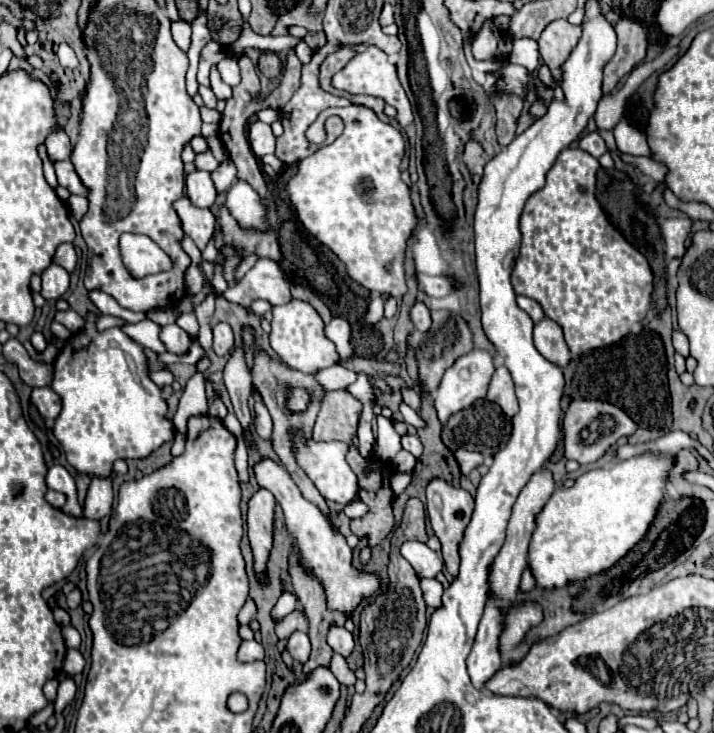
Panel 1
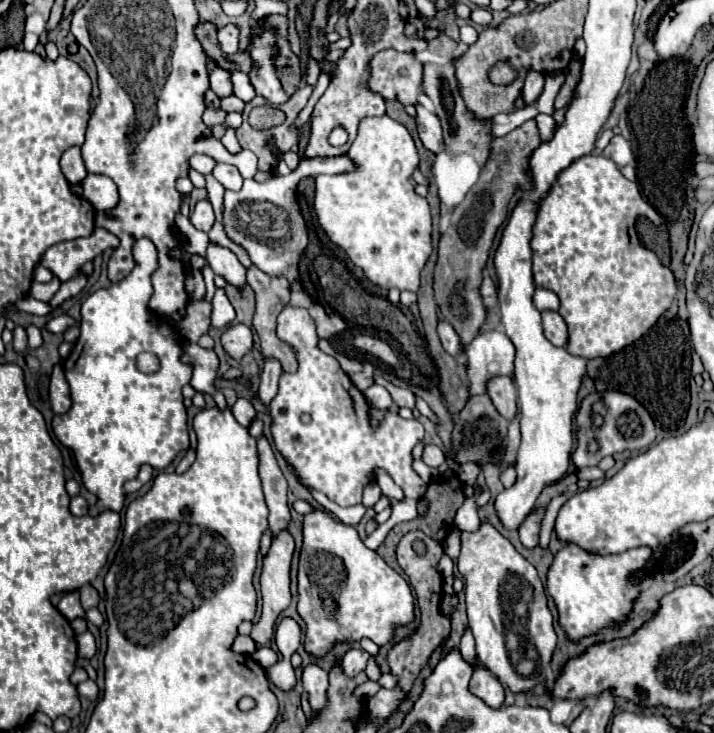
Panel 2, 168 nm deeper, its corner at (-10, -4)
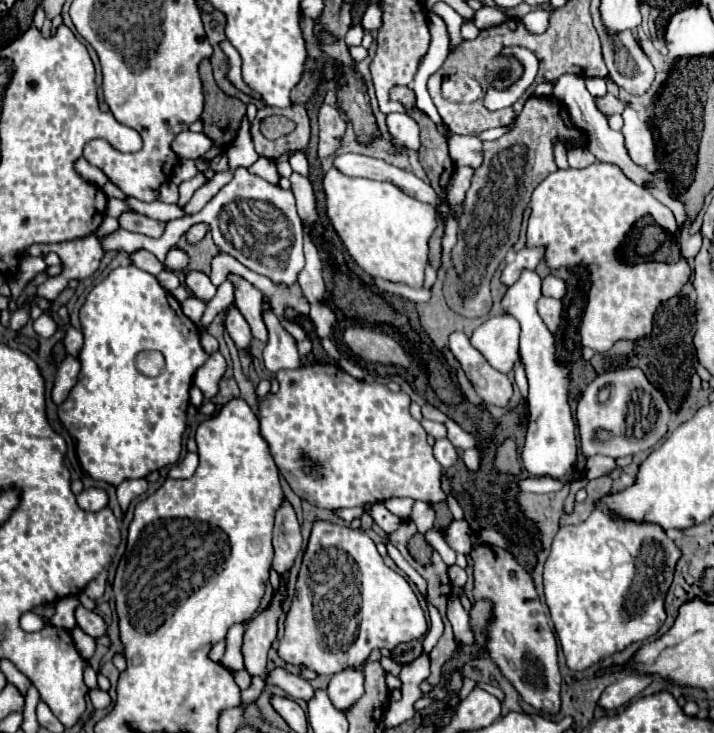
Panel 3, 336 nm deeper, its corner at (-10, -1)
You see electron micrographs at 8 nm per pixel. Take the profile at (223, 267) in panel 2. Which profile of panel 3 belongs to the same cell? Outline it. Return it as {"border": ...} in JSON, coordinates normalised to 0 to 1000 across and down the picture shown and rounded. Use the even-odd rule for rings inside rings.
{"border":[[[325,374],[325,377],[319,377],[319,382],[331,387],[328,415],[339,426],[345,439],[350,442],[356,461],[373,467],[375,464],[375,450],[373,450],[373,442],[367,437],[367,398],[336,377]]]}

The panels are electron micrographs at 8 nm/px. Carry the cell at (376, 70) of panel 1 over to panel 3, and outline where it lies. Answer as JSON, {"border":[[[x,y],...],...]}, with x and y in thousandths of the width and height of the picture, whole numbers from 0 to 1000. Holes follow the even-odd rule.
{"border":[[[633,183],[627,196],[630,216],[639,221],[639,226],[658,226],[667,232],[675,224],[675,194],[669,186]]]}

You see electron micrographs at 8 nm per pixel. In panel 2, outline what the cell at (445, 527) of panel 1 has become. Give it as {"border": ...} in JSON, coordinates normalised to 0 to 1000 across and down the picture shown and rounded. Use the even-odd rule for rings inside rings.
{"border":[[[681,705],[664,727],[647,724],[641,779],[650,793],[655,850],[667,869],[669,899],[700,924],[717,945],[751,943],[765,932],[762,910],[779,883],[776,842],[751,776],[706,735]]]}

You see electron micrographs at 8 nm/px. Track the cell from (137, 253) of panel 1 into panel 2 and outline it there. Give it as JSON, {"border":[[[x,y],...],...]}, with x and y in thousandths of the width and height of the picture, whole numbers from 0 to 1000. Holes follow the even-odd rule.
{"border":[[[193,326],[185,337],[190,364],[168,386],[151,394],[137,394],[115,413],[112,460],[104,468],[98,484],[90,492],[90,512],[98,525],[101,555],[90,566],[73,572],[73,588],[78,599],[101,613],[118,664],[137,678],[134,689],[126,692],[123,703],[137,703],[143,697],[168,700],[174,692],[174,659],[188,653],[193,637],[207,632],[216,640],[232,640],[252,615],[263,613],[263,583],[261,583],[261,555],[255,550],[255,528],[266,520],[266,501],[252,495],[255,460],[244,443],[221,438],[210,430],[204,413],[213,402],[213,370],[221,364],[221,342],[210,326]],[[216,482],[224,492],[221,506],[199,509],[190,501],[190,484]]]}

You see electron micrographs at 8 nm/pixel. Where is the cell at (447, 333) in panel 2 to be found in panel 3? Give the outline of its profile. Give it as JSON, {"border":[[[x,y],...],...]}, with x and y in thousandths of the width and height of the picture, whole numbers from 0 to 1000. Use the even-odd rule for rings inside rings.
{"border":[[[633,453],[630,456],[630,480],[644,491],[647,505],[653,508],[655,518],[667,529],[669,540],[683,554],[711,554],[717,540],[717,521],[709,510],[697,508],[661,475],[655,458],[650,453]]]}

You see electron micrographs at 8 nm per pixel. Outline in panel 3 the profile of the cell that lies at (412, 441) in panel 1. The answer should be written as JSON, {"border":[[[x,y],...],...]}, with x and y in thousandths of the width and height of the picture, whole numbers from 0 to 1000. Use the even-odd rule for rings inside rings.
{"border":[[[625,598],[611,600],[611,606],[608,606],[608,622],[611,622],[611,628],[613,628],[622,638],[636,636],[636,633],[639,633],[639,628],[641,628],[639,611],[636,611],[636,608],[633,608],[633,603],[630,603],[630,600],[625,600]]]}

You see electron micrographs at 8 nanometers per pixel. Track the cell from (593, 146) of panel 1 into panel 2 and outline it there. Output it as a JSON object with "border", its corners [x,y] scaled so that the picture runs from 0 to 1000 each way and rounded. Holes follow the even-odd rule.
{"border":[[[860,184],[860,190],[846,203],[846,211],[854,214],[866,228],[871,228],[871,225],[880,225],[880,220],[885,214],[885,206],[882,206],[880,192],[871,184]]]}

